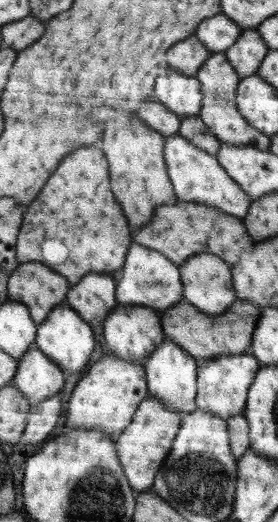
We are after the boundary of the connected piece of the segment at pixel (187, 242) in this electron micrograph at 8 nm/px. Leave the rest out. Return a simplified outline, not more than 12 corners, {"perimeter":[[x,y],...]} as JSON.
{"perimeter":[[205,204],[158,205],[135,243],[178,266],[212,253],[234,269],[254,240]]}

